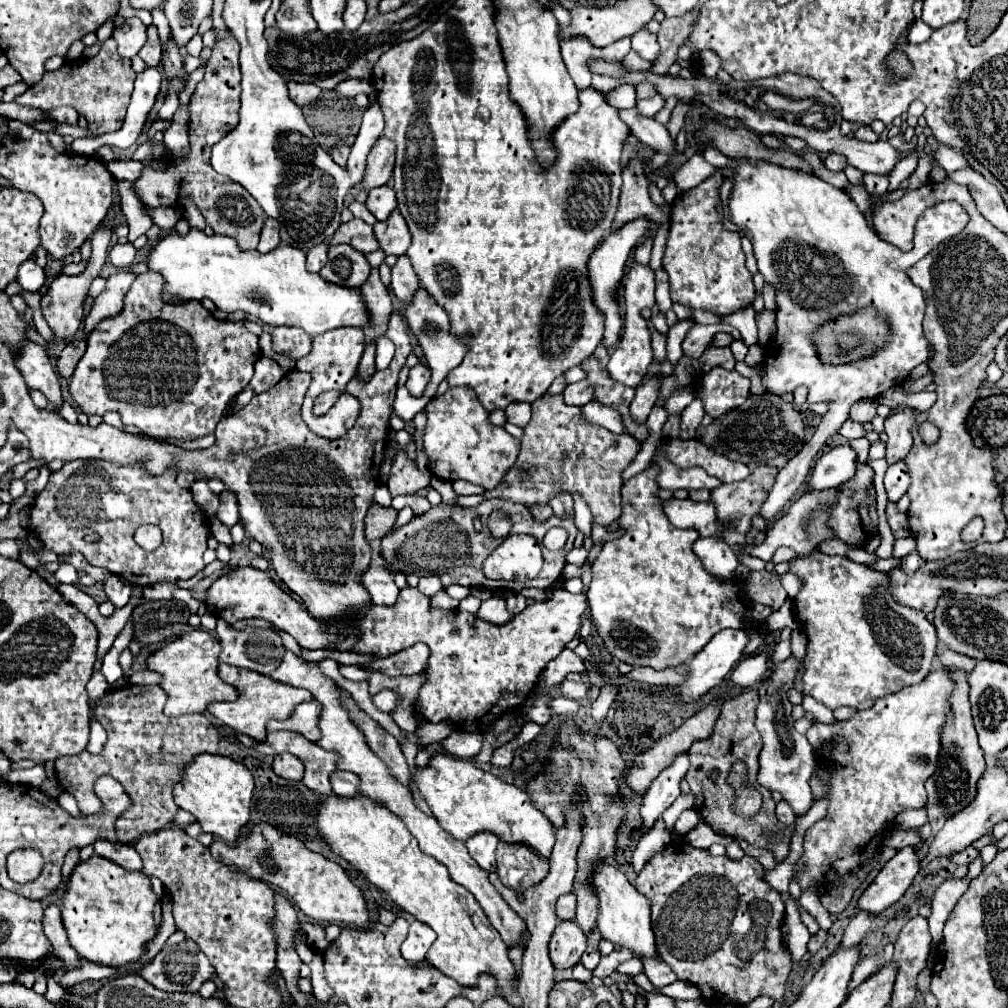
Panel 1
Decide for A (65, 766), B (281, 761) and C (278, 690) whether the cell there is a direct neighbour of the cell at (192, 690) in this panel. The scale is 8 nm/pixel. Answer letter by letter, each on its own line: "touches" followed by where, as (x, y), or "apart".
A: touches (165, 704)
B: apart
C: touches (225, 683)

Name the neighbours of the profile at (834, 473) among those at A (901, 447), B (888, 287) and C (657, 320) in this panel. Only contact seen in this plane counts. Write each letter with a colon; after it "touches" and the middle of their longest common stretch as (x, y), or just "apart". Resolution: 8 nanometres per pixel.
A: apart
B: touches (812, 466)
C: apart

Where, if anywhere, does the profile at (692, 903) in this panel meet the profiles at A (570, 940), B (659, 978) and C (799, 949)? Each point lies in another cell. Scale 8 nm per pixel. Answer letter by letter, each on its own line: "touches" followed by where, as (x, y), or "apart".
A: apart
B: touches (669, 966)
C: touches (781, 933)

